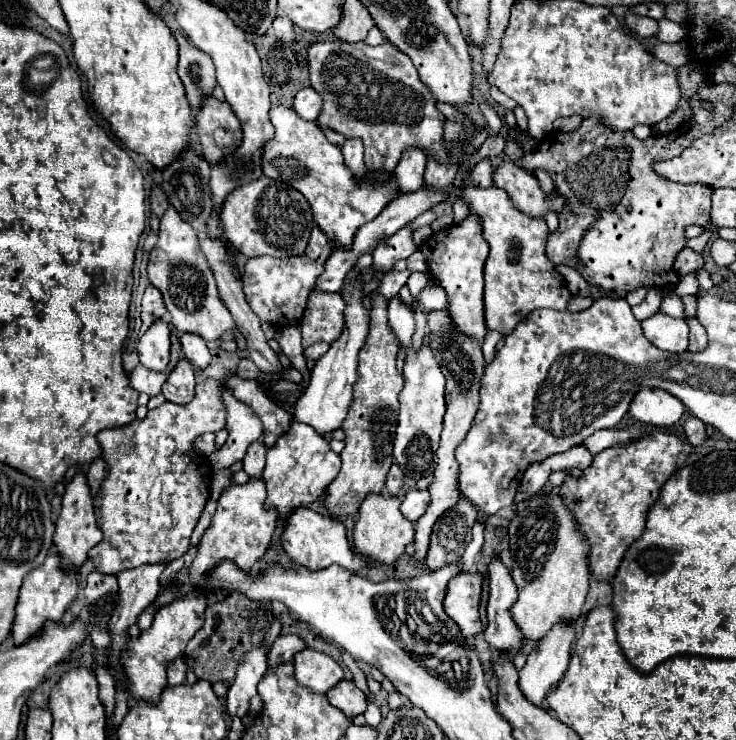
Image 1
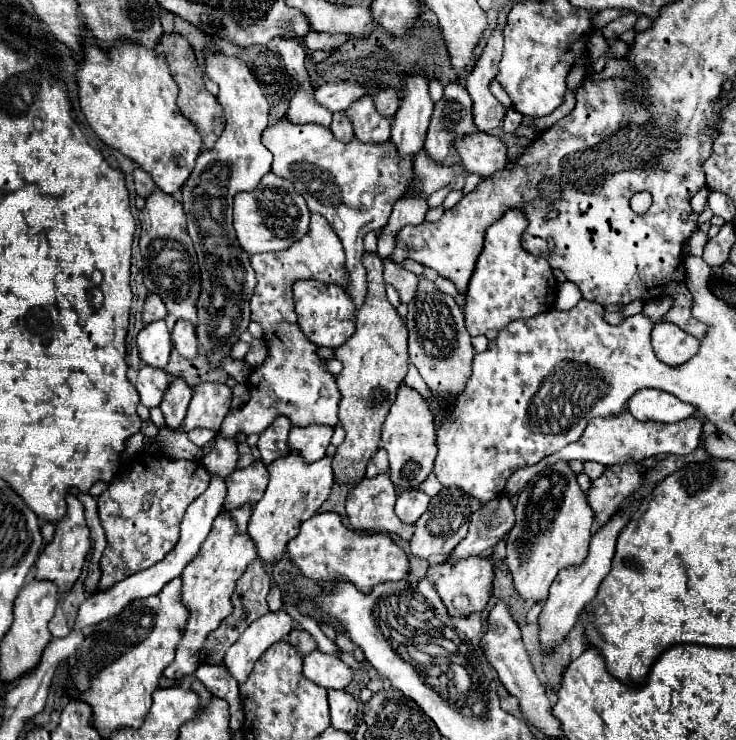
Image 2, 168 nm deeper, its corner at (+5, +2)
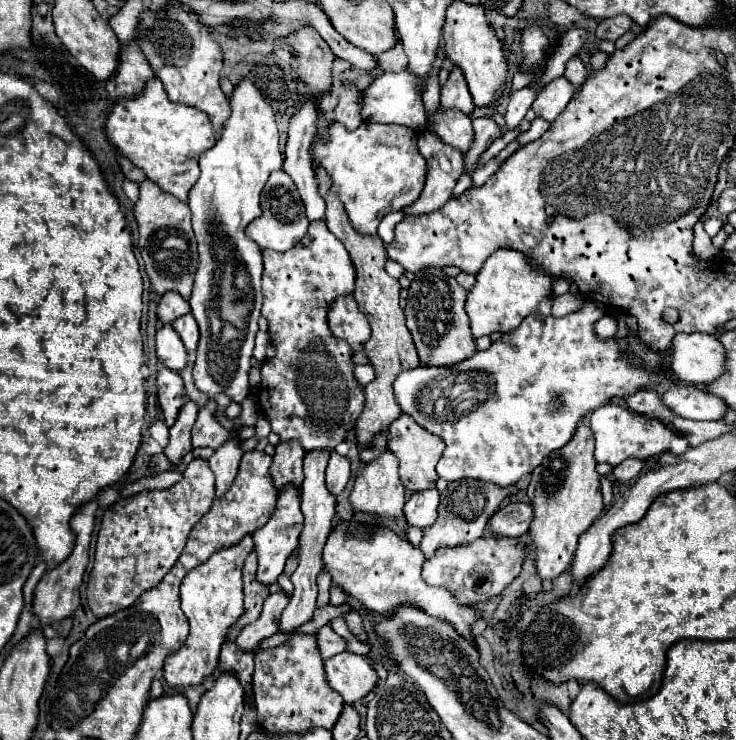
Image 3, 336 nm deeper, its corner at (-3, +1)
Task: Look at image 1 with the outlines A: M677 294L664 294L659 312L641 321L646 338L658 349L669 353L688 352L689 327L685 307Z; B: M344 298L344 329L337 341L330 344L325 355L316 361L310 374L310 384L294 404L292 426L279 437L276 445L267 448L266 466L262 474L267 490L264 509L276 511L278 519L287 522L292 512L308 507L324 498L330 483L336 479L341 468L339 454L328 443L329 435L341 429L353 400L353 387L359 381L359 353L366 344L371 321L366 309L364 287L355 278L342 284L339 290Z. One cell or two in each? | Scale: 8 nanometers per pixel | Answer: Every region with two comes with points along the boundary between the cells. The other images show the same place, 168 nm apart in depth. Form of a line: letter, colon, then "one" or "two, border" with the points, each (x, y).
A: two, border (659, 312), (661, 311), (675, 318), (682, 317), (684, 319)
B: two, border (293, 420), (309, 424), (321, 436), (327, 439)

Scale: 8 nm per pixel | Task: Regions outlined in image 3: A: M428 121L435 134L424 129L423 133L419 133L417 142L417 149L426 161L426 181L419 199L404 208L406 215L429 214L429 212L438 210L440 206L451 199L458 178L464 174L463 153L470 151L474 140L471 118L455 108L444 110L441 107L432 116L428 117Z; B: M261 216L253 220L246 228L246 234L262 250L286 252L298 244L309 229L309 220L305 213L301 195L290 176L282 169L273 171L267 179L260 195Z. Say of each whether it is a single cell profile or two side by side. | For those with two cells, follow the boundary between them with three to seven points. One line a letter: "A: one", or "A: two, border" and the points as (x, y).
A: two, border (435, 133), (445, 143), (456, 147), (462, 153)
B: one

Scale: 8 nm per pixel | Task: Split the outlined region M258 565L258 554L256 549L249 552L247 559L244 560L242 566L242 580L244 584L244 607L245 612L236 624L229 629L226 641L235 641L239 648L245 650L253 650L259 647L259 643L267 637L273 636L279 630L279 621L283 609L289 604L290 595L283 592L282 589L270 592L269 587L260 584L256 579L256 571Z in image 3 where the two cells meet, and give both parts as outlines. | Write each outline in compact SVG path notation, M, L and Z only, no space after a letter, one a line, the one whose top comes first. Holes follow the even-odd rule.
M252 549L247 559L244 560L241 570L244 584L245 612L240 620L229 629L226 641L235 641L243 627L257 620L262 610L263 601L267 599L267 595L270 593L269 587L260 584L256 579L257 565L258 554L256 553L256 549Z
M282 589L270 592L267 599L263 601L263 606L257 620L241 629L235 643L239 648L253 650L259 647L259 643L267 637L273 636L279 630L279 621L283 609L289 604L290 595Z

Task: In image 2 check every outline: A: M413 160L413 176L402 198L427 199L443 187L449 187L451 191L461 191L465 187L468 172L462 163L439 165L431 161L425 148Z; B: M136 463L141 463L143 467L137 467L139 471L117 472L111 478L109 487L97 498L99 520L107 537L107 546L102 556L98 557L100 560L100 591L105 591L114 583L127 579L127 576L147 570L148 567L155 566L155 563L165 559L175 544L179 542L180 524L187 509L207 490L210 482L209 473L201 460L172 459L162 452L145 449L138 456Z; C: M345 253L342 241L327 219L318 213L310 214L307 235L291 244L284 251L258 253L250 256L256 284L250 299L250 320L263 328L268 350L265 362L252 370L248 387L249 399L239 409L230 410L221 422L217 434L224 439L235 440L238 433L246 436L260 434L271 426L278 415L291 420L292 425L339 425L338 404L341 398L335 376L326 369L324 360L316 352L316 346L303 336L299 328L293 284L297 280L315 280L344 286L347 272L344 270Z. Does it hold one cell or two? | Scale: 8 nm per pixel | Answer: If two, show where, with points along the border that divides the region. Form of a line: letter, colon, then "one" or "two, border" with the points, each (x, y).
A: one
B: one
C: one

